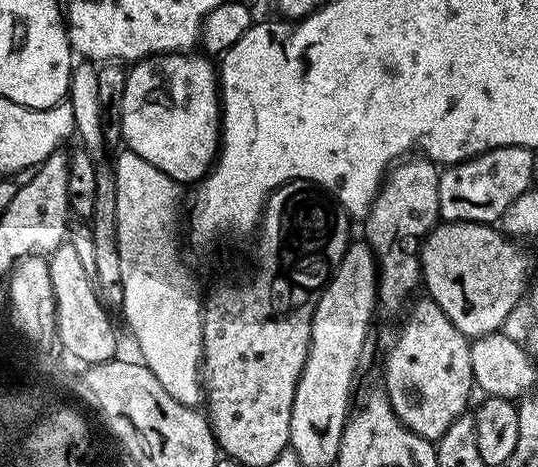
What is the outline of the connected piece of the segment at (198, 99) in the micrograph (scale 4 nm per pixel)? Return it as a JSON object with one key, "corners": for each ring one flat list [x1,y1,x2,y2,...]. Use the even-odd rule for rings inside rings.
{"corners":[[188,51,185,53,158,53,156,57,145,57,143,60,132,64,127,69,127,82,125,83,125,103,123,104,123,136,122,140,127,141,126,148,132,153,141,155,145,163,153,163,157,171,169,175,177,183,191,181,198,183,207,176,215,164,215,159,219,155,219,142,221,140,221,98,219,96,219,75,217,72,216,62,210,61,207,57,198,57,198,52]]}

